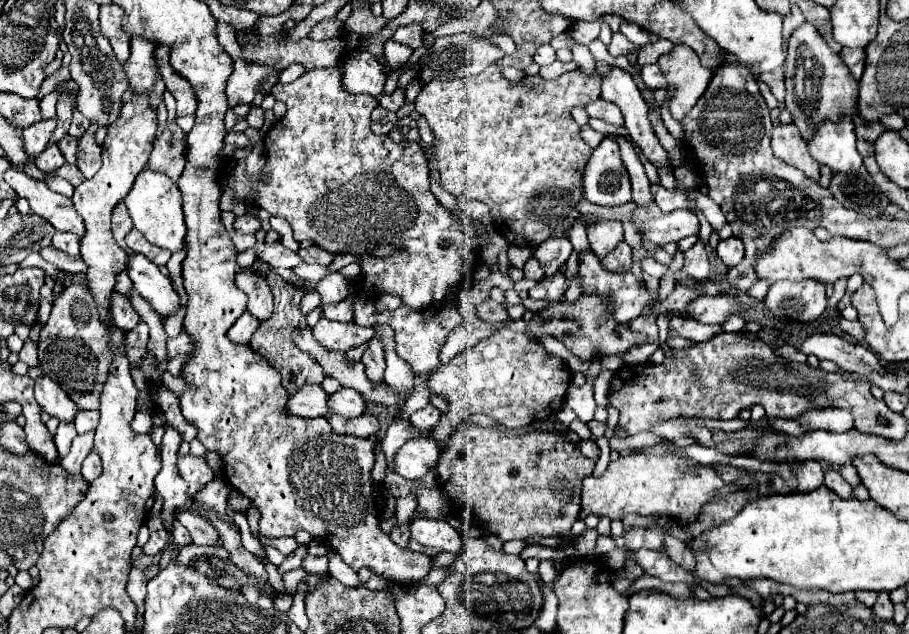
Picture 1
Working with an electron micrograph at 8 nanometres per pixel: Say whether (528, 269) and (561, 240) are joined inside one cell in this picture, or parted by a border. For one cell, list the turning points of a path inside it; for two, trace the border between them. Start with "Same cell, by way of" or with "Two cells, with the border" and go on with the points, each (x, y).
Two cells, with the border (533, 256), (535, 256), (535, 258), (541, 263), (541, 266), (545, 271), (546, 277)

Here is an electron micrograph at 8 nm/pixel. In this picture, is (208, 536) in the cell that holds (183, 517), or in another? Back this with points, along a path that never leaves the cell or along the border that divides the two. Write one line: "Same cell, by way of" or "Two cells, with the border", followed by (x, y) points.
Same cell, by way of (209, 531)

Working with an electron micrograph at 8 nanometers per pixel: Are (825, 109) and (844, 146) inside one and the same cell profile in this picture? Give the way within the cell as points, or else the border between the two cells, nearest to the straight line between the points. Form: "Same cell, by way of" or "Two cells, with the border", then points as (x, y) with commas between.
Two cells, with the border (808, 143), (813, 139), (816, 129), (819, 126), (821, 126), (823, 122), (829, 121), (839, 123), (843, 118), (847, 117), (854, 121), (855, 124)

